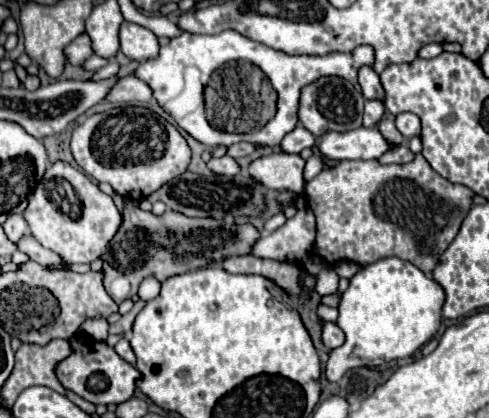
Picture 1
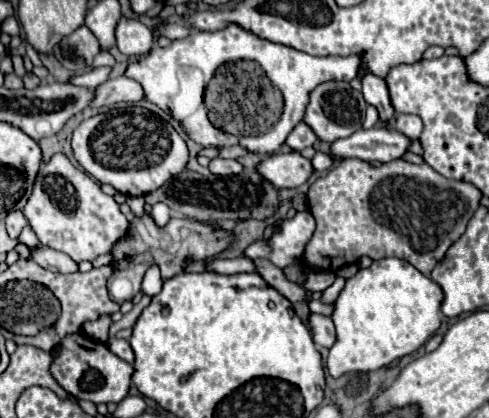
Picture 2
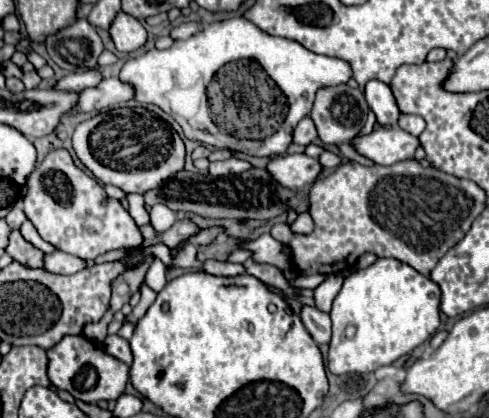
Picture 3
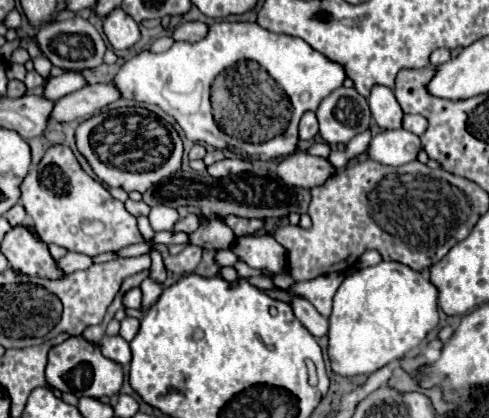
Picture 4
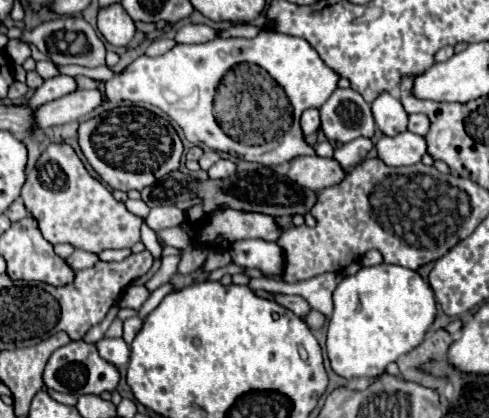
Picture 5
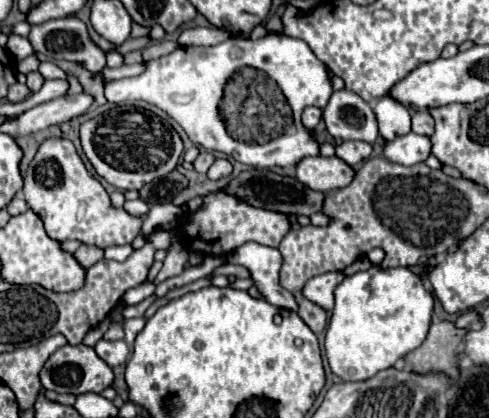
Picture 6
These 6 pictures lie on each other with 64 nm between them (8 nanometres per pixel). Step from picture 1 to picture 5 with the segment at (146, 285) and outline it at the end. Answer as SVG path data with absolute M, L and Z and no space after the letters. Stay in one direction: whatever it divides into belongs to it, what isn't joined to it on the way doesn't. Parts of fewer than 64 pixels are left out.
M142 222L140 232L142 232L142 242L144 242L146 250L148 250L156 260L160 260L160 258L162 258L162 244L158 242L156 232L154 232L152 228L148 228L148 226L146 226L146 222Z

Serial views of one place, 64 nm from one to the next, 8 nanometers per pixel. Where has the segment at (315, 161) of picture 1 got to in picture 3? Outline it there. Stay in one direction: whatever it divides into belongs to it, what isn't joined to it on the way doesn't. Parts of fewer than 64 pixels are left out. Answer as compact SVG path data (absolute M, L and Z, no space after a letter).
M322 152L322 154L320 154L320 158L318 158L318 162L320 162L320 166L322 166L324 174L328 174L328 172L332 172L332 170L334 170L334 166L338 168L340 158L338 158L336 154L332 154L332 152Z

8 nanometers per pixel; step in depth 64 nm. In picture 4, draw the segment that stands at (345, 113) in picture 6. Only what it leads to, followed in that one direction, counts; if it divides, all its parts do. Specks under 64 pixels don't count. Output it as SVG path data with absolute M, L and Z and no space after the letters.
M346 86L332 90L314 114L322 128L320 136L326 144L350 142L356 134L364 132L372 120L366 98L360 96L356 88Z

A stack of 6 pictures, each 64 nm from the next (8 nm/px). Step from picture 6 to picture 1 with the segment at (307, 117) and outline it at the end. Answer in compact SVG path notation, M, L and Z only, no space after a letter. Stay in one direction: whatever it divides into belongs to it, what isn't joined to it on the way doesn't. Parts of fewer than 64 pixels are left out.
M300 124L282 138L280 142L280 152L284 154L300 154L304 148L312 148L314 146L314 136L306 130L306 128L300 128Z

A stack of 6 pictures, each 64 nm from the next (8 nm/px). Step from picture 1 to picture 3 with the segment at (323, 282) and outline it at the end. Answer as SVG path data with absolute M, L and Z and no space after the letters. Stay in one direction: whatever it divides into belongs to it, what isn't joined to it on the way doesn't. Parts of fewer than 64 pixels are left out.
M312 274L312 276L300 276L300 278L292 280L292 282L294 282L296 286L300 286L300 288L310 288L310 290L314 290L314 288L318 288L324 280L326 280L326 276L322 276L322 274Z

